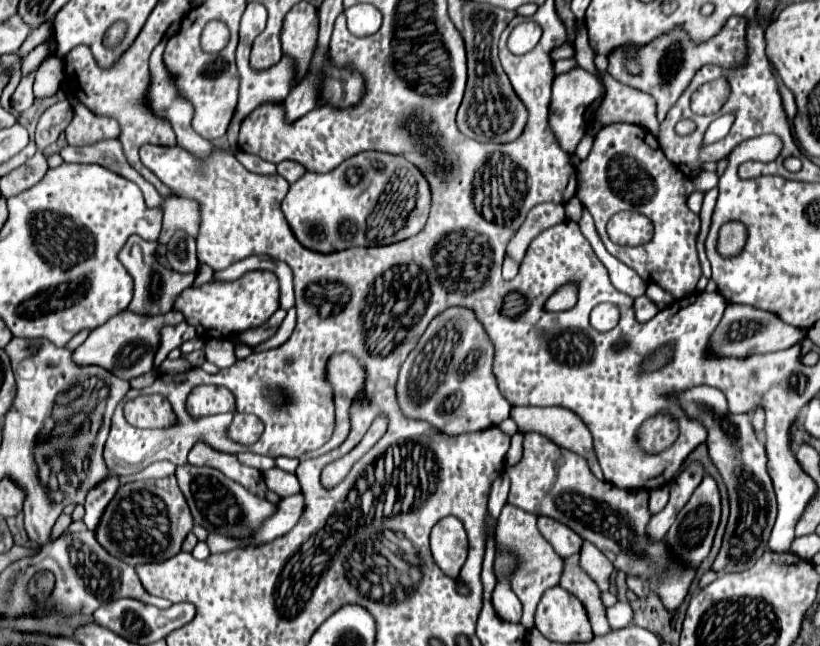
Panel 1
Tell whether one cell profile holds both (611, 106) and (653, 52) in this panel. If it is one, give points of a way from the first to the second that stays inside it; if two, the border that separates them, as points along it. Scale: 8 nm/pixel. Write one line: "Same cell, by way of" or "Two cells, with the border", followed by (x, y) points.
Two cells, with the border (607, 72), (617, 82), (651, 95), (651, 98), (654, 98), (655, 101), (656, 117), (660, 122)

